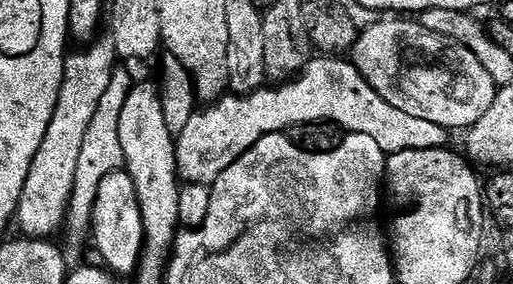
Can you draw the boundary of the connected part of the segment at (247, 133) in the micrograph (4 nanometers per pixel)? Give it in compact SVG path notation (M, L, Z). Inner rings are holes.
M316 55L309 60L295 79L281 84L276 89L261 87L254 93L247 95L225 95L219 101L207 107L197 108L196 114L186 123L181 133L175 134L176 143L176 175L181 182L192 185L210 187L254 143L258 143L271 133L284 133L291 131L299 125L319 125L327 123L336 126L341 131L366 135L378 143L385 155L398 151L426 151L427 149L442 149L449 144L449 130L438 127L434 123L426 123L426 119L414 119L414 115L406 115L406 111L398 111L398 107L390 107L386 99L382 99L366 83L366 79L352 65L351 60L337 59L332 55Z

